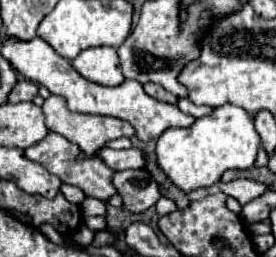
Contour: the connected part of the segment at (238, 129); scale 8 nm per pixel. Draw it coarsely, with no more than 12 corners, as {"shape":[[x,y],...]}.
{"shape":[[224,104],[156,142],[184,192],[256,162],[252,114]]}

